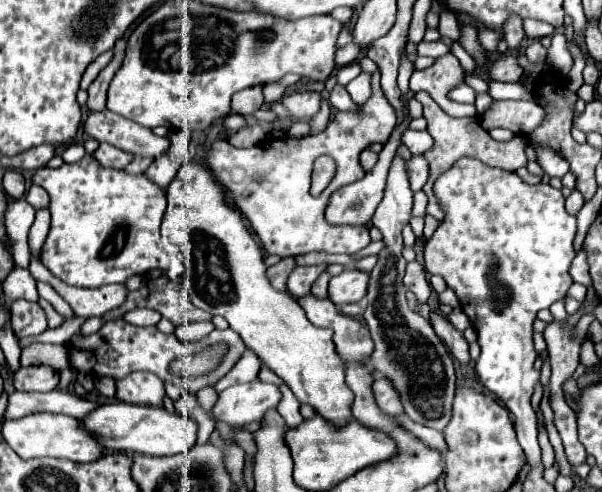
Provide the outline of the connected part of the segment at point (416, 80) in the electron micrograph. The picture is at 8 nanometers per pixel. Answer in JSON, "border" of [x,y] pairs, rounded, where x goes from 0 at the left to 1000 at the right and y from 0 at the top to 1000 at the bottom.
{"border":[[[739,110],[723,122],[719,134],[706,142],[689,142],[683,154],[683,183],[709,183],[716,199],[746,232],[756,240],[766,236],[792,236],[792,224],[786,211],[759,211],[743,199],[743,187],[756,171],[769,171],[772,146],[762,130],[762,122],[752,110]]]}

